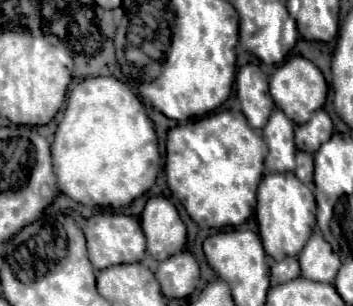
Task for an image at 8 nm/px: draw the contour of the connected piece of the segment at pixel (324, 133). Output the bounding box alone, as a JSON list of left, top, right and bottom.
[295,108,333,154]

